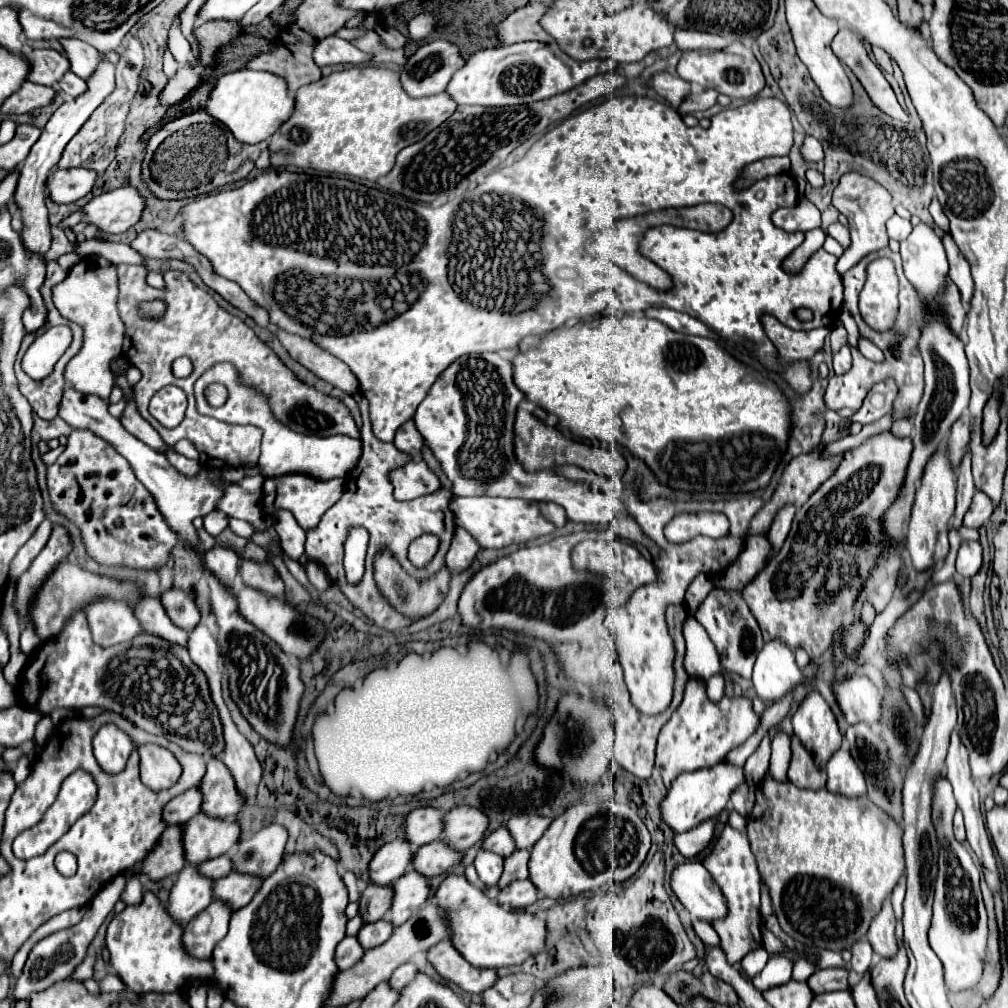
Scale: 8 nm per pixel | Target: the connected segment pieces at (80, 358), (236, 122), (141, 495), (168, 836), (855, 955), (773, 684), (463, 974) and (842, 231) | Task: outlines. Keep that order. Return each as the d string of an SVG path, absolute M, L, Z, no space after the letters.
M98 256L84 258L68 272L64 282L54 286L52 298L64 318L84 328L84 346L66 366L66 382L82 394L96 394L106 400L114 386L110 366L112 360L122 354L124 340L124 324L116 312L116 266Z
M236 70L218 78L204 110L220 120L238 142L256 144L268 140L282 122L286 122L294 110L294 96L288 92L284 78L268 72L254 70Z
M74 430L68 436L66 450L46 470L46 484L54 510L78 526L86 554L102 566L158 570L168 562L172 548L178 544L178 534L168 526L168 522L164 522L152 494L134 476L126 458L120 458L108 442L88 430Z
M168 826L164 834L160 834L160 842L156 844L156 850L140 862L140 866L134 866L132 872L144 874L150 880L162 880L170 874L178 874L184 868L184 848L182 848L182 832L180 826Z
M862 938L860 942L856 942L852 948L852 960L850 960L850 968L858 974L864 974L870 966L872 966L872 956L874 956L874 950L870 946L870 942L866 938Z
M768 642L756 658L752 684L762 702L776 702L794 686L808 686L808 680L798 670L794 652L788 650L788 646L782 642Z
M442 940L428 950L428 962L436 968L436 972L458 984L468 994L480 994L496 982L496 972L486 968L470 966L452 946L450 940Z
M832 224L832 226L828 228L828 234L830 234L830 236L832 236L832 238L834 238L835 240L838 240L842 248L848 248L848 246L850 246L848 228L844 228L842 224Z

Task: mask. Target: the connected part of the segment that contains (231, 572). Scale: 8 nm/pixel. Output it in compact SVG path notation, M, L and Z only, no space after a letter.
M212 548L206 552L204 566L208 572L216 574L216 578L232 590L232 582L238 574L238 556L236 552L228 552L226 548Z

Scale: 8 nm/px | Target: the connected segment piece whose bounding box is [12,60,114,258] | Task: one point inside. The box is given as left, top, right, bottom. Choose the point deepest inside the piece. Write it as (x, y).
(66, 121)

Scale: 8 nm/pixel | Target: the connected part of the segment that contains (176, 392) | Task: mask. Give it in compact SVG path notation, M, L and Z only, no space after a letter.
M164 386L150 400L150 414L166 428L174 428L184 420L186 394L178 386Z

